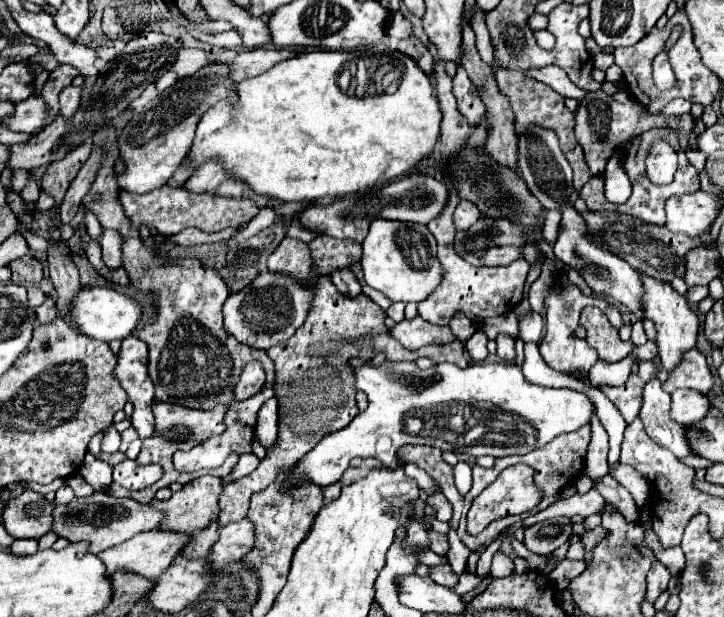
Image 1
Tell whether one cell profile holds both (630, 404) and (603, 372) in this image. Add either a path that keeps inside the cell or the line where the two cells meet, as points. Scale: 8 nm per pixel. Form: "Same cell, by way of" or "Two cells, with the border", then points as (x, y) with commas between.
Two cells, with the border (600, 388), (604, 387), (605, 385), (622, 385), (622, 382), (624, 382), (624, 380), (627, 380), (629, 378), (629, 375), (631, 375), (632, 373)

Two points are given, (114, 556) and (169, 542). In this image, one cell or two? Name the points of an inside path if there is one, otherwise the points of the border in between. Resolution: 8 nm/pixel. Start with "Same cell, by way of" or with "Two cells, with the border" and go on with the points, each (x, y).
Same cell, by way of (141, 553)

